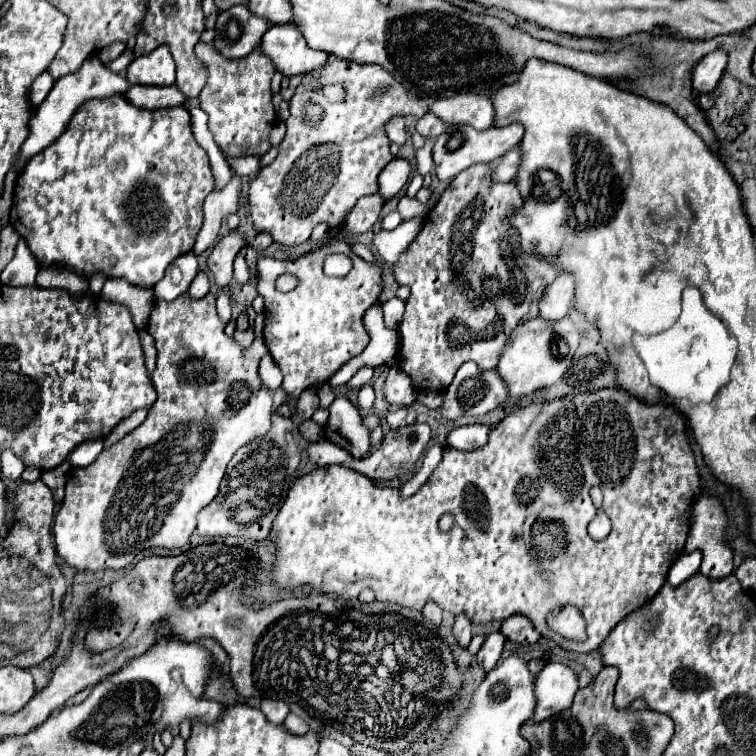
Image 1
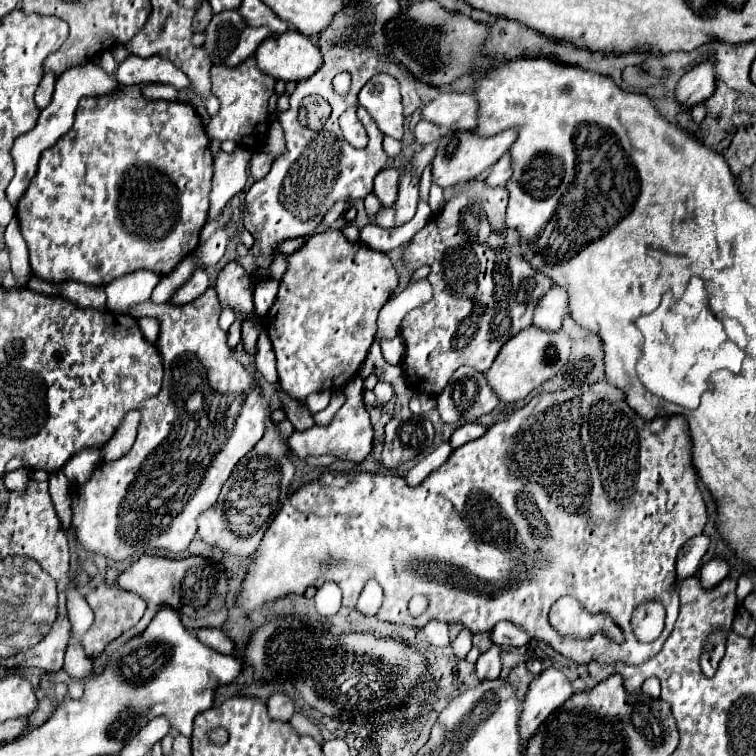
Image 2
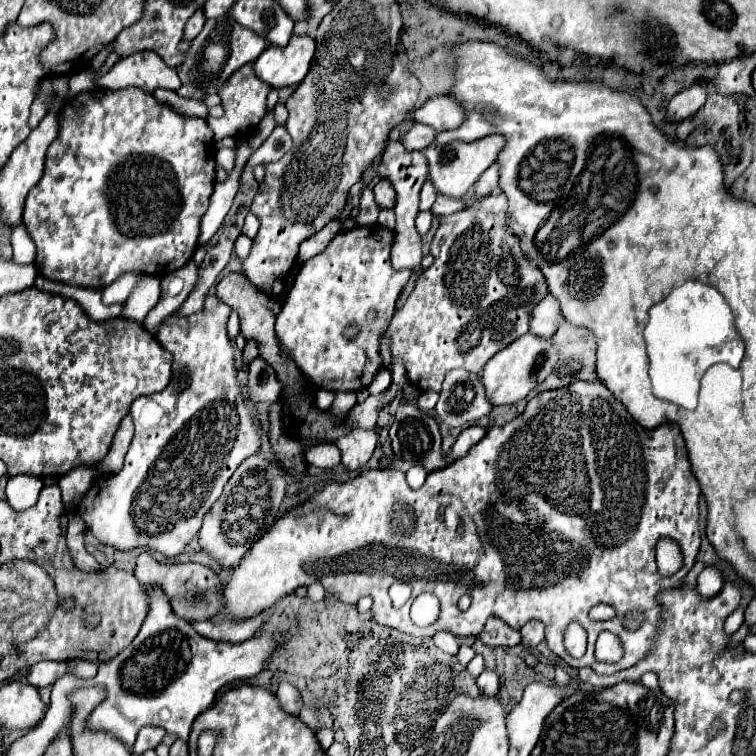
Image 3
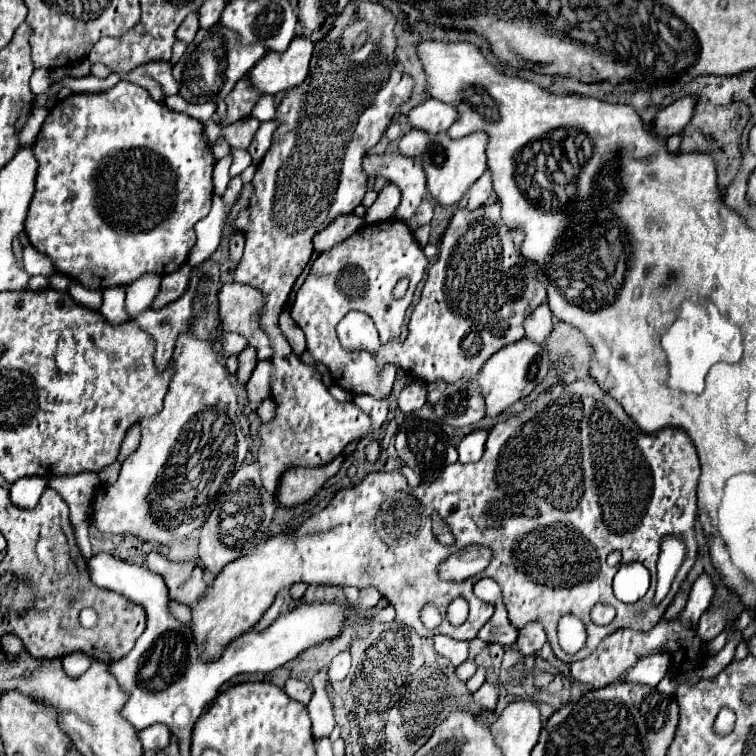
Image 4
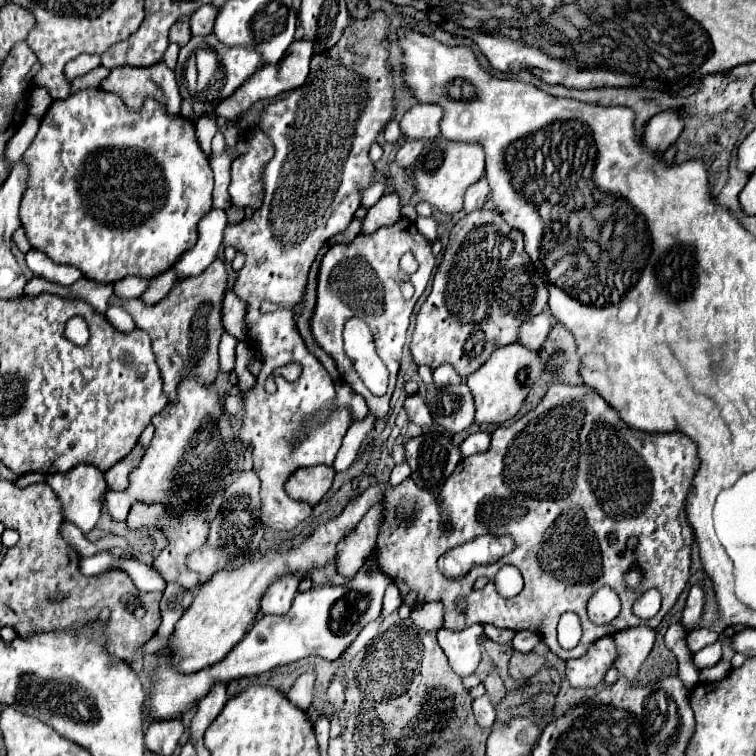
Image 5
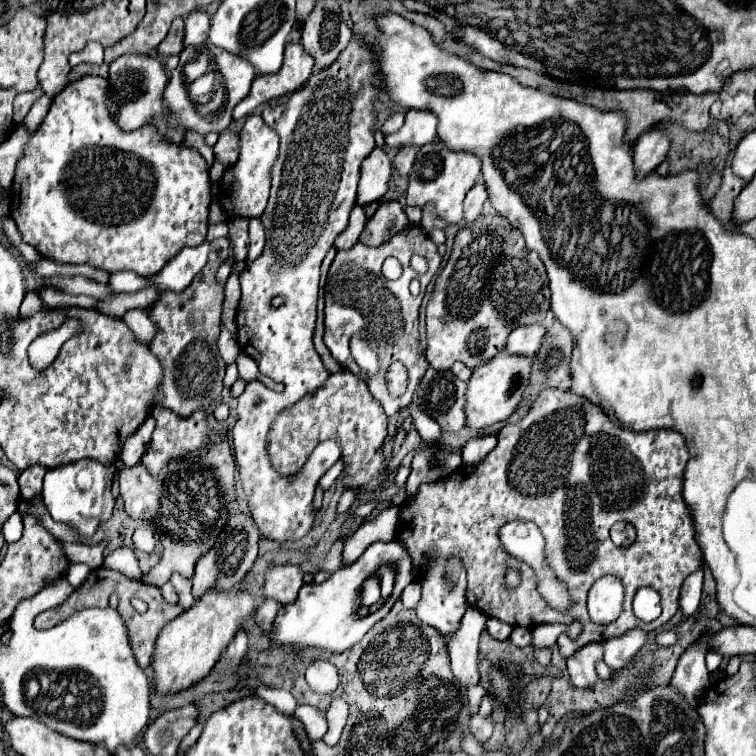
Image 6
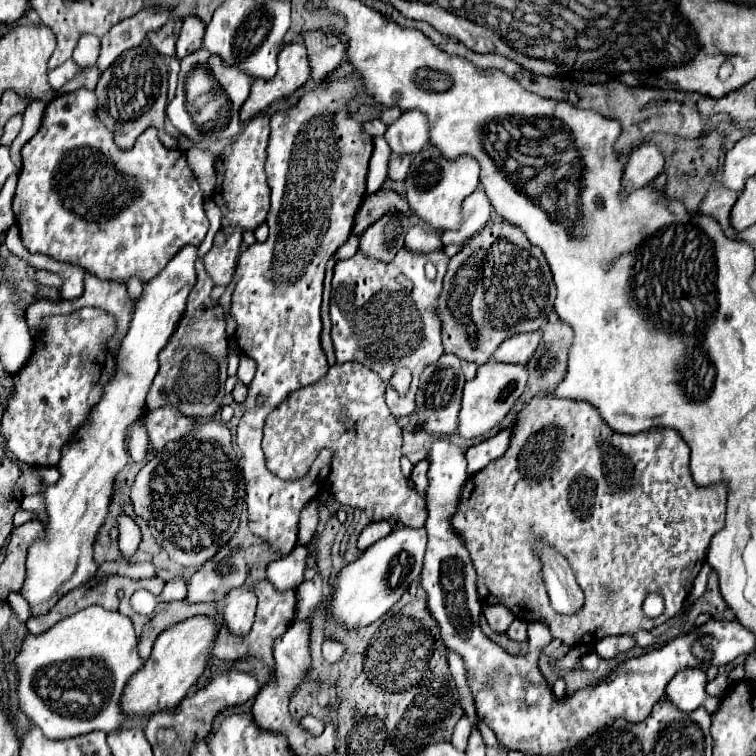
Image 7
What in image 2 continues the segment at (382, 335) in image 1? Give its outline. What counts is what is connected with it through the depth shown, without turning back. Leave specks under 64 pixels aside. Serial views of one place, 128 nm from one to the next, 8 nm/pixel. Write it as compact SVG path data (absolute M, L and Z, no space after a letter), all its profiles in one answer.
M400 336L396 338L388 338L388 340L380 340L380 348L384 354L384 360L388 364L400 364L402 356L404 356L404 342Z

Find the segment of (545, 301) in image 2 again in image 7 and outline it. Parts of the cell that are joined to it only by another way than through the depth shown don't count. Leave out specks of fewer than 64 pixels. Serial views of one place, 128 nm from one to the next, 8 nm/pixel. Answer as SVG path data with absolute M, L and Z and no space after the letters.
M528 332L528 334L516 334L510 336L508 340L504 340L504 344L500 344L500 348L494 352L494 360L496 362L510 362L510 364L526 364L534 350L538 348L540 342L540 332Z

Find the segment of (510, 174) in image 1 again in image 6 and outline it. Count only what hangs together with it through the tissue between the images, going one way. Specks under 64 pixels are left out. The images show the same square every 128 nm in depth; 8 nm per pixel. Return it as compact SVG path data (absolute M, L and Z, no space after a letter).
M478 182L476 186L472 186L464 198L464 220L466 224L474 222L480 214L482 214L482 204L486 202L488 194L486 194L486 186L484 182Z

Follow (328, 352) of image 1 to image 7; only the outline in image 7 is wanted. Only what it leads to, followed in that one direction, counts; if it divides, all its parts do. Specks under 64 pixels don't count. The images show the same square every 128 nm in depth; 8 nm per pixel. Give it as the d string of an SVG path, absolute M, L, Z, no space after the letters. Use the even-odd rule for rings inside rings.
M400 248L390 264L376 258L364 256L360 250L348 258L338 260L332 278L330 298L330 320L332 320L332 342L336 352L336 364L360 362L372 368L384 382L390 378L396 366L406 366L412 372L412 386L406 396L398 396L394 390L386 394L386 404L392 416L408 416L414 412L414 394L418 378L426 366L434 364L442 352L440 320L436 316L436 296L442 288L442 278L448 266L448 256L442 250L420 254L410 248ZM434 262L438 274L436 280L426 280L424 264ZM398 276L406 276L412 288L404 288ZM356 310L356 322L354 322Z

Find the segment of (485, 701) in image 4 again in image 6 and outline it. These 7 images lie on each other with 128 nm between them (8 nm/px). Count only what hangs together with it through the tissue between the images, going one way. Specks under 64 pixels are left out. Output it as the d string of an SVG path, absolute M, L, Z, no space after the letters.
M472 714L472 718L470 718L470 730L472 730L474 738L476 738L480 744L484 744L484 742L492 736L492 730L494 730L494 720L492 720L492 716L484 718L484 716L480 716L480 714Z

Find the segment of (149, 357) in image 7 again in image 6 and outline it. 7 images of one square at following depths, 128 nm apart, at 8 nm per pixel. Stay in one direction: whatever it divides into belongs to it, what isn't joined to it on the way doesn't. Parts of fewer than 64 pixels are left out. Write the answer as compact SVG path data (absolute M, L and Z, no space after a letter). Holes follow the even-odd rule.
M202 242L200 246L194 248L184 248L182 252L178 252L178 256L174 256L160 274L154 276L156 286L164 292L164 290L172 290L172 292L182 292L190 280L194 280L194 276L206 266L208 262L208 254L210 254L210 242ZM128 310L122 320L128 324L128 328L136 334L138 340L144 340L146 344L152 340L154 336L154 324L148 318L148 310ZM78 460L76 464L66 464L54 470L48 470L44 476L44 490L42 500L56 522L66 522L78 530L82 538L92 536L100 522L108 520L114 508L112 498L112 478L114 478L114 464L98 464L96 460Z

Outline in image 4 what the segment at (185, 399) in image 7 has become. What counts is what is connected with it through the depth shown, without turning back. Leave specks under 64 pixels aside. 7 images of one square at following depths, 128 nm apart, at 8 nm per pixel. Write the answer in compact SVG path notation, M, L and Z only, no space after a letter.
M208 258L192 270L188 290L184 292L184 296L180 296L180 300L164 306L162 310L146 310L136 318L140 328L144 328L144 332L148 332L156 342L156 366L164 368L164 364L168 364L168 360L172 358L176 336L180 332L186 332L188 328L192 328L192 332L196 332L196 336L216 338L218 324L220 324L220 320L218 320L218 290L220 290L220 264L218 264L218 260Z

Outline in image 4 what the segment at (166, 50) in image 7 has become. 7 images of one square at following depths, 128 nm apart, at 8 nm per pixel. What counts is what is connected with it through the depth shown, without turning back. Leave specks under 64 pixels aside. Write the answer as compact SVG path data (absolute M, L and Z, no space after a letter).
M192 14L192 16L186 16L184 24L180 24L176 36L178 36L178 40L190 44L190 42L194 40L194 34L196 34L196 32L198 32L198 16Z

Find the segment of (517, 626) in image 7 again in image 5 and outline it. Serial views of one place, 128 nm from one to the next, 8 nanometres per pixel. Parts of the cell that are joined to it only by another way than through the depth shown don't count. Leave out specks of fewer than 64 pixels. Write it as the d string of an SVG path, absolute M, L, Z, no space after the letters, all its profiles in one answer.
M520 630L520 632L516 632L516 636L512 640L512 646L514 646L514 650L526 654L526 652L532 652L538 642L540 642L540 636L536 632L532 632L532 630Z

